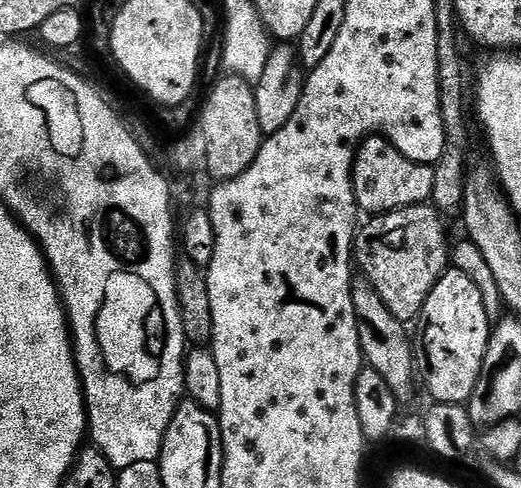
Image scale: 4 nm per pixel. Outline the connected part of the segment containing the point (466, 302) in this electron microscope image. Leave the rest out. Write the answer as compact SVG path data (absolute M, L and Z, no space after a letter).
M449 269L434 285L420 310L420 336L415 336L415 370L424 378L437 403L467 404L480 380L488 339L494 323L487 319L482 293L474 281L457 269Z

